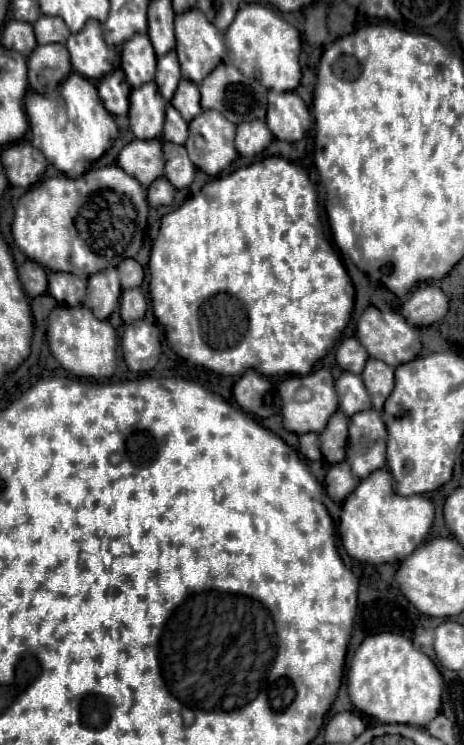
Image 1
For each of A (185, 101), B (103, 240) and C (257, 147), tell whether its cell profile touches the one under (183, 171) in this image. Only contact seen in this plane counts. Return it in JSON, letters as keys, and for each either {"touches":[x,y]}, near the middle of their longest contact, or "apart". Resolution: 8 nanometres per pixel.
{"A":"apart","B":"apart","C":"apart"}

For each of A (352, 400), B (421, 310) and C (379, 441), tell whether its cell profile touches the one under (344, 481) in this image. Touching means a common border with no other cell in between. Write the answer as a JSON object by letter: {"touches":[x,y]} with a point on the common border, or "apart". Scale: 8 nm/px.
{"A":"apart","B":"apart","C":{"touches":[351,469]}}

